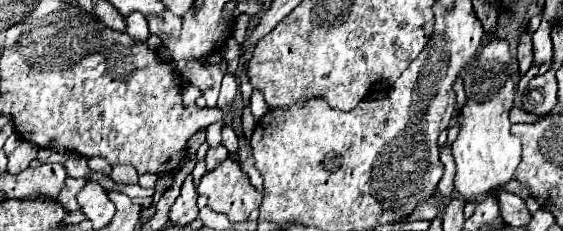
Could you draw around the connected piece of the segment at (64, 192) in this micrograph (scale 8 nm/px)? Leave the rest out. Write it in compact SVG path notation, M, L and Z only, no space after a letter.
M67 177L67 181L65 181L65 185L63 185L63 189L61 189L61 193L59 193L59 197L57 197L57 201L65 207L65 211L77 211L79 209L79 205L77 205L77 193L79 193L79 189L83 189L83 185L85 185L85 181L83 179L75 179L75 177Z

